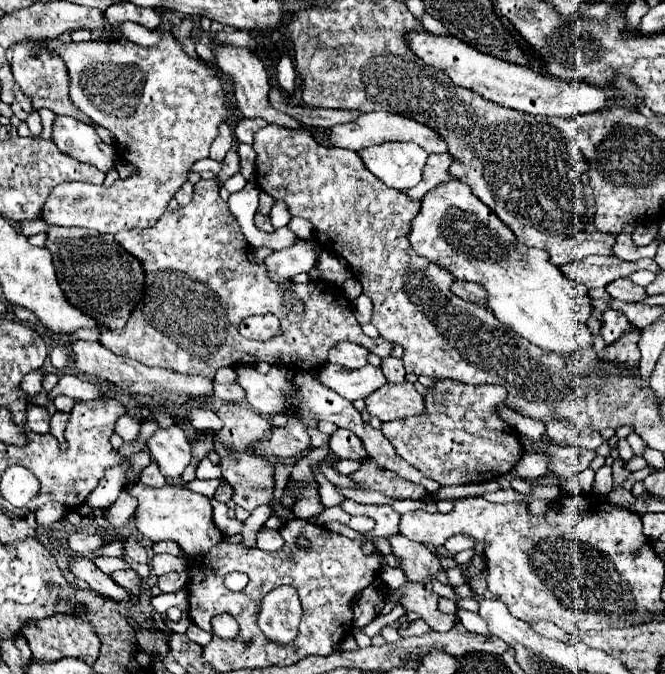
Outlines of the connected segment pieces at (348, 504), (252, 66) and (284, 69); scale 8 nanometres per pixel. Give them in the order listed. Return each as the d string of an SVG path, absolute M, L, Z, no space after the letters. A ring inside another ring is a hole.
M346 499L340 507L350 515L372 517L376 521L376 529L368 534L370 537L390 537L398 533L400 515L388 505L360 505L360 503L352 501L352 499Z
M216 47L216 49L212 49L212 53L214 53L214 63L218 65L218 69L232 81L234 97L236 97L238 109L242 111L244 117L260 117L260 119L280 125L280 127L292 127L292 129L302 127L296 119L270 107L270 103L268 103L268 89L270 89L268 73L266 73L262 61L250 49L246 49L246 47Z
M284 53L282 59L280 59L280 63L278 63L276 81L278 81L278 85L286 93L292 93L296 89L296 73L294 73L294 65L292 65L292 59L290 59L288 53Z

